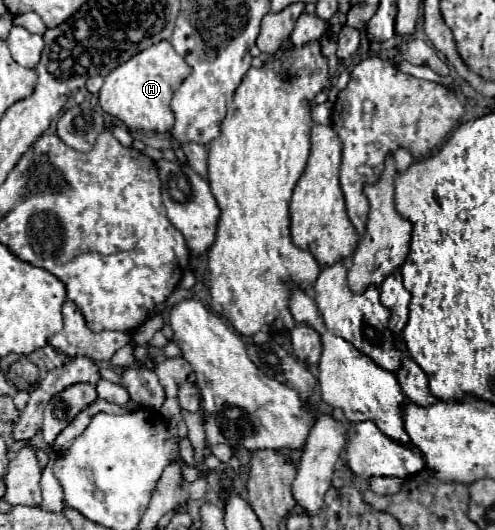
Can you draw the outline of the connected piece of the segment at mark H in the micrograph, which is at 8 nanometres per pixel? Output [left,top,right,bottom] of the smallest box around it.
[100,41,188,133]

